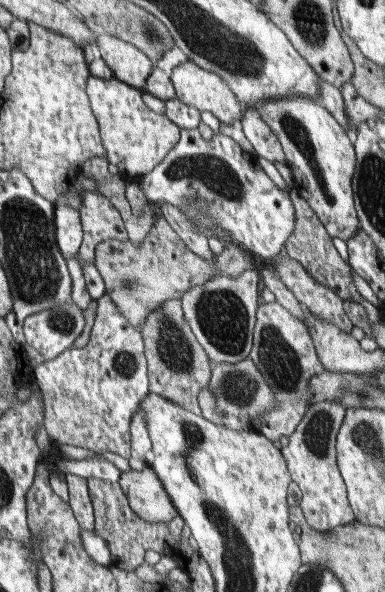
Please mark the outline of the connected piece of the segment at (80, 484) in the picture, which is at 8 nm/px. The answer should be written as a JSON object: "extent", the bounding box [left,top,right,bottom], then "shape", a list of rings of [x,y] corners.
{"extent":[65,473,95,529],"shape":[[[65,473],[65,478],[69,490],[69,505],[72,507],[81,529],[95,529],[95,514],[87,481],[70,473]]]}

